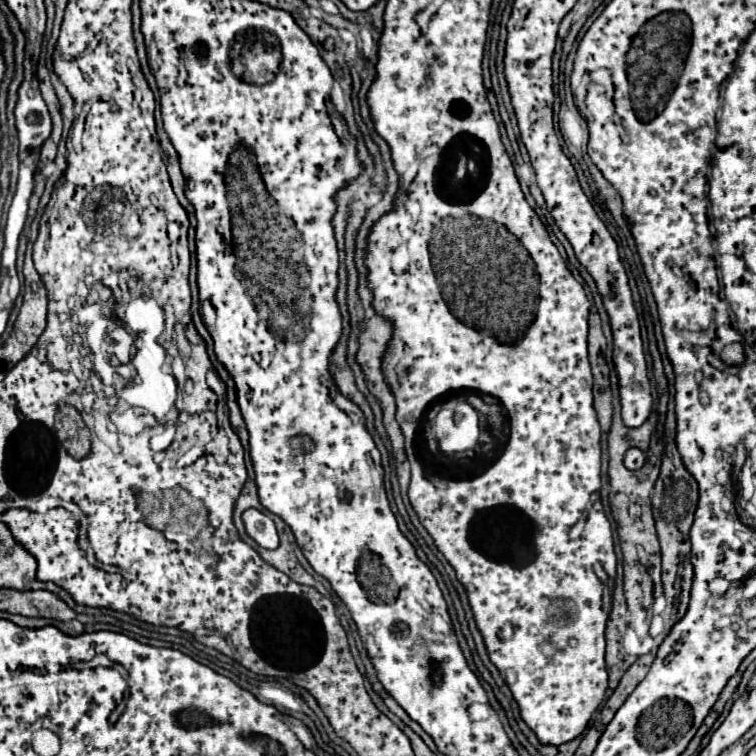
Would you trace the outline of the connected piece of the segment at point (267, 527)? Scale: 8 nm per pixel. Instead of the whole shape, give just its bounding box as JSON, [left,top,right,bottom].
[243,509,279,549]

